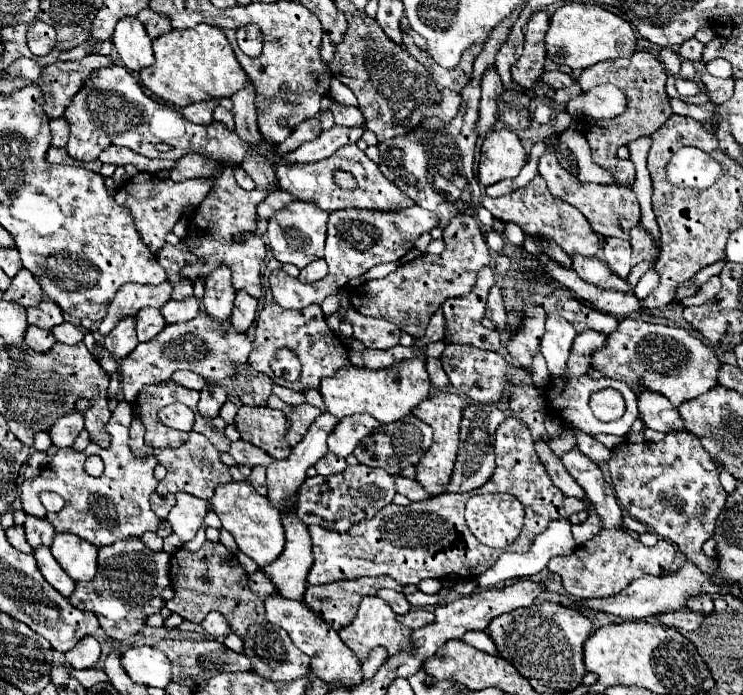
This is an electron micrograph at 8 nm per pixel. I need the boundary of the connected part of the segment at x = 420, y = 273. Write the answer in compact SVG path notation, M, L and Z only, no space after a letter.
M455 216L443 229L445 250L439 256L423 254L417 260L401 264L389 276L375 280L375 288L363 284L355 294L351 294L351 304L363 316L385 318L393 322L403 332L419 338L425 334L425 326L429 324L431 316L439 310L441 302L455 296L465 296L477 282L477 274L481 268L491 264L491 254L485 244L485 236L473 220L473 216Z

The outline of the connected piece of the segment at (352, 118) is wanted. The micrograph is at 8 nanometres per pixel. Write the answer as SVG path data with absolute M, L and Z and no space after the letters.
M331 98L331 106L329 110L333 112L333 118L335 118L335 124L339 126L363 126L365 124L365 118L363 114L359 112L359 108L353 108L353 106L341 106L337 104L333 98Z

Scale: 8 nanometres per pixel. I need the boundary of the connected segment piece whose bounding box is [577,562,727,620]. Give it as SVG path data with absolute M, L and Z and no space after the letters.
M685 562L677 574L659 576L659 578L643 576L643 578L631 582L617 596L579 600L577 608L587 608L587 610L593 610L593 612L609 612L609 614L621 616L623 620L641 620L641 618L647 618L647 616L663 614L663 612L683 610L685 608L685 598L689 598L691 594L715 596L715 594L727 594L727 588L709 582L709 578L705 578L705 574L701 574L701 570L697 570L697 566L693 566L691 562Z

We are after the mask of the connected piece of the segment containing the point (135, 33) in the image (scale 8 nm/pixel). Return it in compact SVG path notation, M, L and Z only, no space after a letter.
M123 18L123 22L115 26L113 44L125 68L131 72L139 72L155 62L151 38L145 34L145 26L137 22L137 18Z

